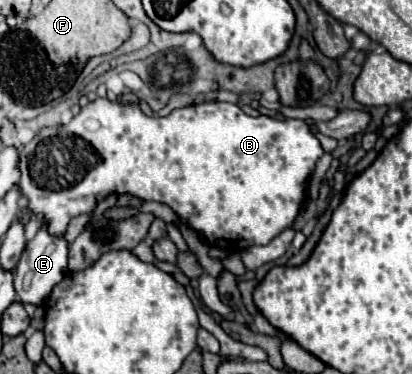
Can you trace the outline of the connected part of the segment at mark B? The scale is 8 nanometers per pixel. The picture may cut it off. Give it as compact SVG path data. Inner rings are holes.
M97 98L97 100L89 102L87 106L83 106L79 110L79 114L69 124L65 124L57 130L55 136L49 136L45 140L35 142L35 148L31 148L31 152L27 154L27 160L23 160L25 166L21 166L21 180L19 180L17 186L21 190L21 196L27 200L29 212L31 214L41 214L43 224L47 224L47 232L55 238L63 238L65 232L67 232L67 226L73 218L77 218L81 214L89 214L107 196L111 196L111 194L131 194L131 196L139 198L141 202L155 200L155 202L163 202L163 204L171 206L173 212L181 220L185 220L193 230L197 230L209 244L221 246L221 250L229 250L229 252L243 252L243 250L247 250L247 246L255 246L255 244L263 246L263 244L271 242L285 228L291 228L291 224L293 224L295 216L299 214L299 208L305 200L305 184L309 180L307 176L311 176L311 172L315 170L315 162L321 158L321 154L323 154L323 150L321 150L319 140L309 132L309 126L303 120L285 120L285 122L281 122L281 120L275 120L275 118L269 118L269 116L251 118L237 104L227 104L227 102L195 104L195 106L173 110L169 116L161 118L161 116L145 116L137 104L123 104L123 102L113 102L109 98ZM89 118L99 122L97 130L87 130L85 128L85 122Z

